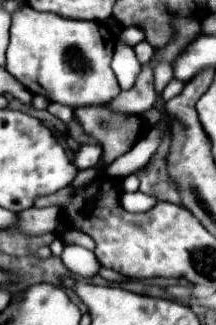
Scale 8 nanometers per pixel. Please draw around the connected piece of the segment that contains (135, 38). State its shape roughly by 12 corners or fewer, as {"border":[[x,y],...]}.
{"border":[[137,26],[123,28],[117,36],[127,46],[139,44],[145,36]]}

